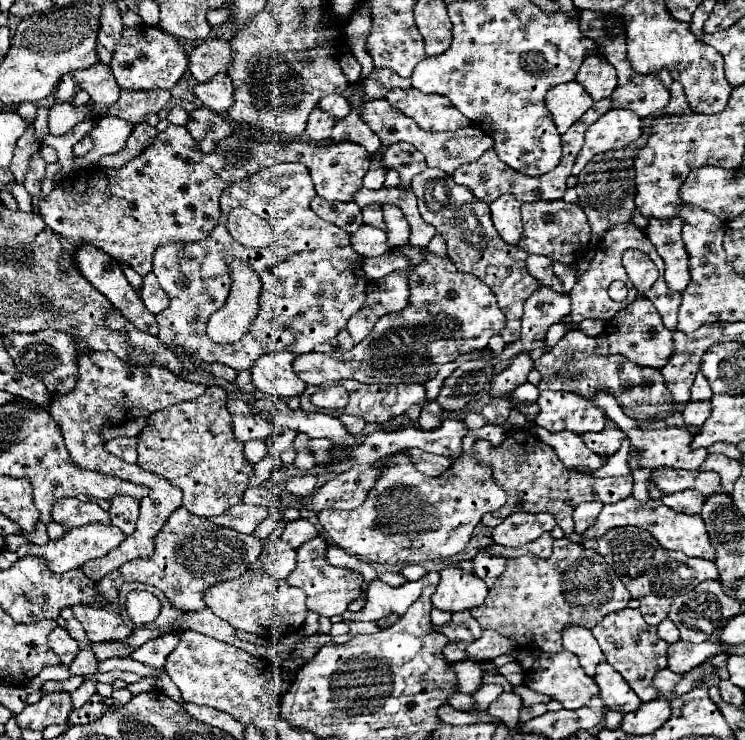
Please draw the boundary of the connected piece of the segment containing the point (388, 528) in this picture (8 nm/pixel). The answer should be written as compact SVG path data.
M482 426L470 430L462 438L462 454L438 478L422 476L414 468L410 456L398 452L384 460L382 474L368 492L364 504L354 510L324 508L316 514L328 538L366 562L380 564L422 564L426 560L444 560L466 548L474 528L482 516L506 504L506 492L498 486L492 470L478 466L472 460L472 442L482 438L490 444L500 444L504 436L502 426Z

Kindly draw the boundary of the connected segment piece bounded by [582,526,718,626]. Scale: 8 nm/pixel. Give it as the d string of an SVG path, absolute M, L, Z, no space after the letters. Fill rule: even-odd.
M636 526L610 528L610 532L606 532L604 536L584 540L582 544L584 548L592 548L604 556L604 560L614 568L622 584L630 590L632 598L640 600L640 612L644 620L652 626L658 626L668 616L670 604L674 602L674 598L682 596L682 592L690 592L694 584L700 584L704 580L718 578L718 570L714 562L690 558L684 552L666 550L648 530Z

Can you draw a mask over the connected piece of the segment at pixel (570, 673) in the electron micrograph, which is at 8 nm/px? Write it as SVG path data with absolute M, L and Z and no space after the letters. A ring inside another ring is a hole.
M560 652L560 654L542 654L534 664L532 668L524 674L524 684L528 688L532 688L534 692L540 692L540 694L548 694L550 698L562 702L564 708L568 710L576 710L576 708L582 708L586 706L592 698L598 698L600 692L598 692L598 684L594 682L594 678L586 676L578 658L572 654L572 652Z

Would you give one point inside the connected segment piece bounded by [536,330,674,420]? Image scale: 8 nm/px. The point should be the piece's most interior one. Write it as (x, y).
(570, 366)

